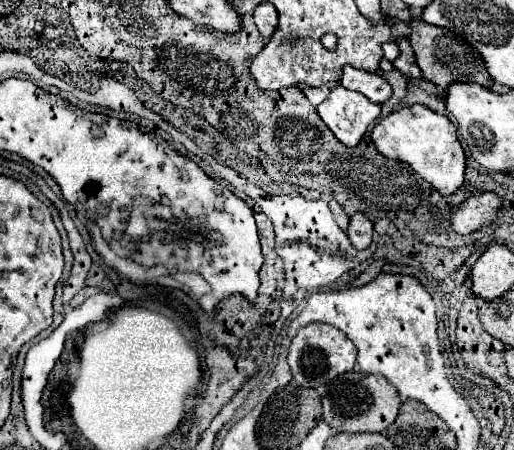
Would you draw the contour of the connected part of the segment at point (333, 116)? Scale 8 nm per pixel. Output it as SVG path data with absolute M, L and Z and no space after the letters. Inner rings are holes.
M341 84L333 86L329 98L317 106L321 120L345 146L357 146L379 112L379 104L373 104L359 92L345 90Z

